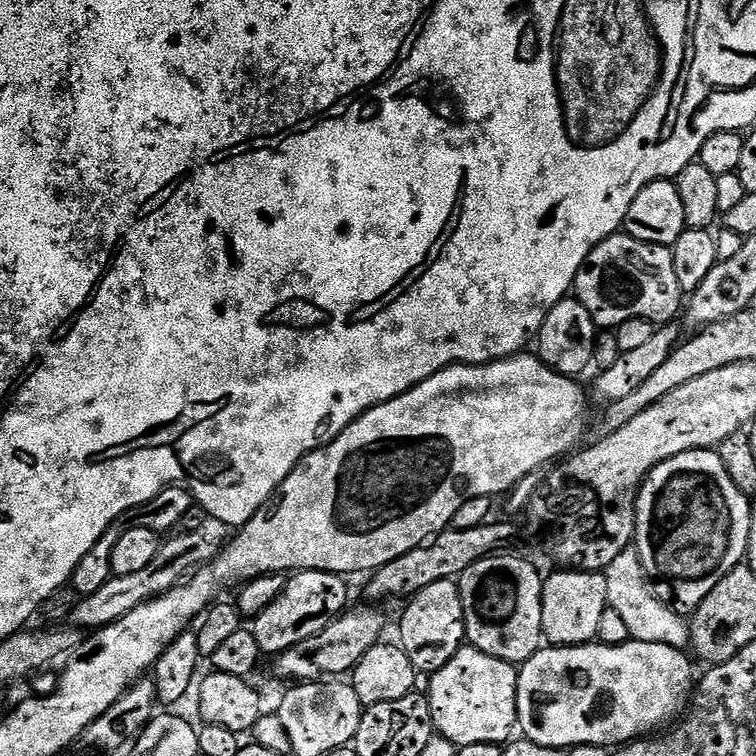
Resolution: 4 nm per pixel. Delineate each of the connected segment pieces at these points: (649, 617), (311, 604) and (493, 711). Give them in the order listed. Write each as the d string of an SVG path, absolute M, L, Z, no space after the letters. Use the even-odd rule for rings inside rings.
M629 546L624 552L610 562L610 566L604 572L606 578L606 594L608 606L618 612L623 622L626 622L626 630L633 640L642 642L658 642L668 644L671 648L687 649L690 644L690 628L685 617L672 611L663 600L648 593L649 585L646 583L646 573L640 567L640 554L635 547Z
M298 572L285 583L284 588L266 610L251 621L250 631L258 642L261 653L279 654L298 646L298 642L306 642L306 638L314 638L326 626L331 624L337 616L341 615L349 607L348 588L344 585L345 577L335 572Z
M462 646L437 672L431 673L426 689L432 727L439 735L445 736L452 744L465 748L475 744L503 745L513 735L516 722L516 678L515 667L498 658L490 658L490 654L482 654L482 650L471 646Z

